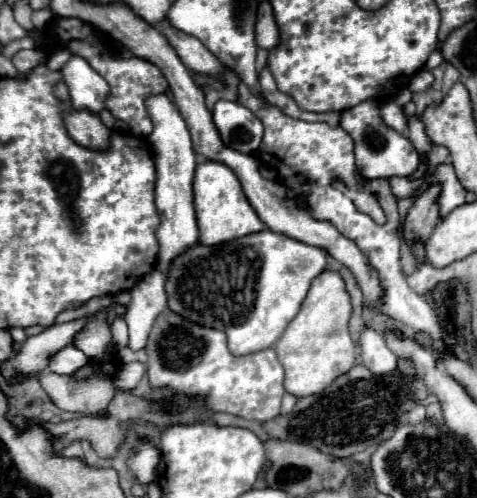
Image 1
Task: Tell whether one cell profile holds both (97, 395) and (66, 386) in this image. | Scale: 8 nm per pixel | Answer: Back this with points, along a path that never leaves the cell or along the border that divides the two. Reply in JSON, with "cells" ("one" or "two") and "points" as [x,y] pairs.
{"cells":"one","points":[[82,389]]}

